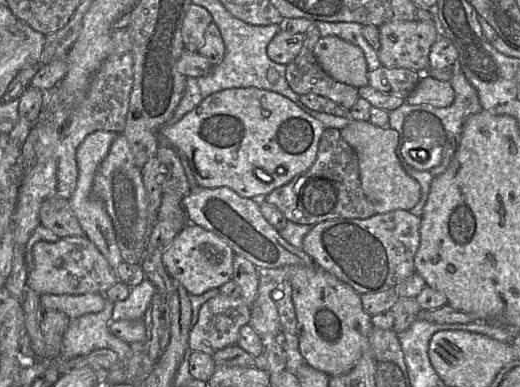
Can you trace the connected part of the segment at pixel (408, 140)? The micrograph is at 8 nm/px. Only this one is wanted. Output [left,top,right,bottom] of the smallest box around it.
[388,61,482,218]

